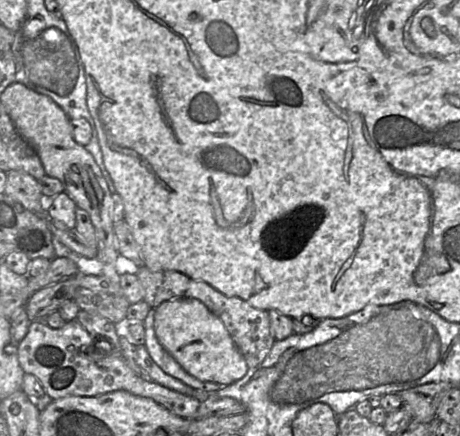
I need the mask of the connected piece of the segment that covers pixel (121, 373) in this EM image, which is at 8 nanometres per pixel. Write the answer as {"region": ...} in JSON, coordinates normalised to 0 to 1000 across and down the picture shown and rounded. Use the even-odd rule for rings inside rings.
{"region":[[[167,732],[148,736],[135,752],[117,755],[87,739],[67,739],[50,780],[37,789],[39,828],[52,856],[76,862],[93,885],[98,904],[113,917],[143,908],[200,911],[254,894],[326,913],[374,950],[426,963],[435,920],[393,904],[330,874],[315,856],[293,856],[274,833],[263,805],[217,823],[202,823],[191,800],[204,778]]]}

